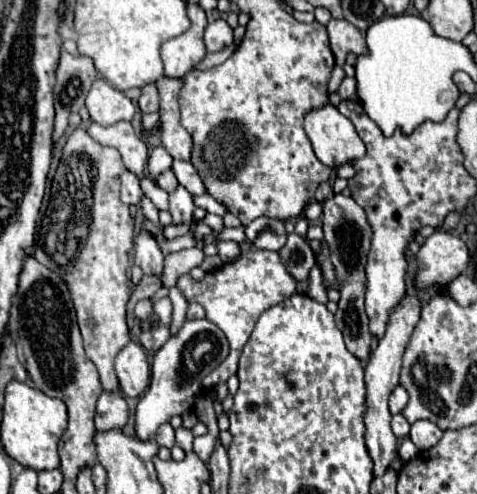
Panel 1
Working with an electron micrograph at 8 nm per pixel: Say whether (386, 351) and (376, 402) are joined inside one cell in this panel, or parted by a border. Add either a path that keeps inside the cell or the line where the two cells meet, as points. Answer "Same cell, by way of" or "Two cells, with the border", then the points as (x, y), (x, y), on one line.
Same cell, by way of (378, 377)

